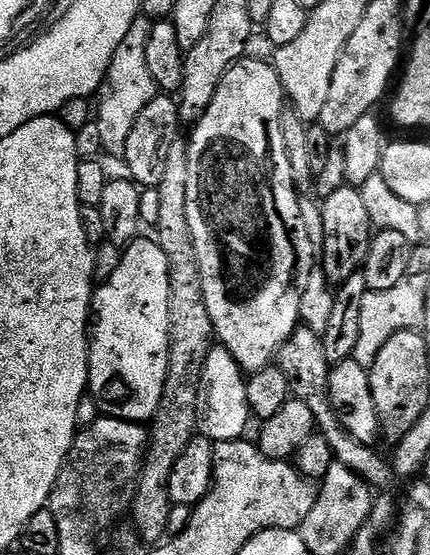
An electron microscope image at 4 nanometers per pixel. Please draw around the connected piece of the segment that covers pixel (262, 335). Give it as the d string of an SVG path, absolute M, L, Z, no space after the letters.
M243 58L237 60L226 71L208 110L193 125L191 136L188 136L188 226L192 230L192 242L196 246L196 258L200 262L200 286L204 290L204 306L208 306L208 318L212 318L214 335L217 343L226 348L236 358L243 373L253 374L271 367L278 352L288 342L288 338L299 328L300 302L302 288L294 288L294 279L298 276L298 268L302 274L311 271L316 255L312 250L312 243L308 240L308 233L304 230L304 221L300 216L300 192L292 178L292 162L288 162L288 150L284 146L282 133L282 114L284 111L284 93L282 83L276 74L273 63L262 60Z

